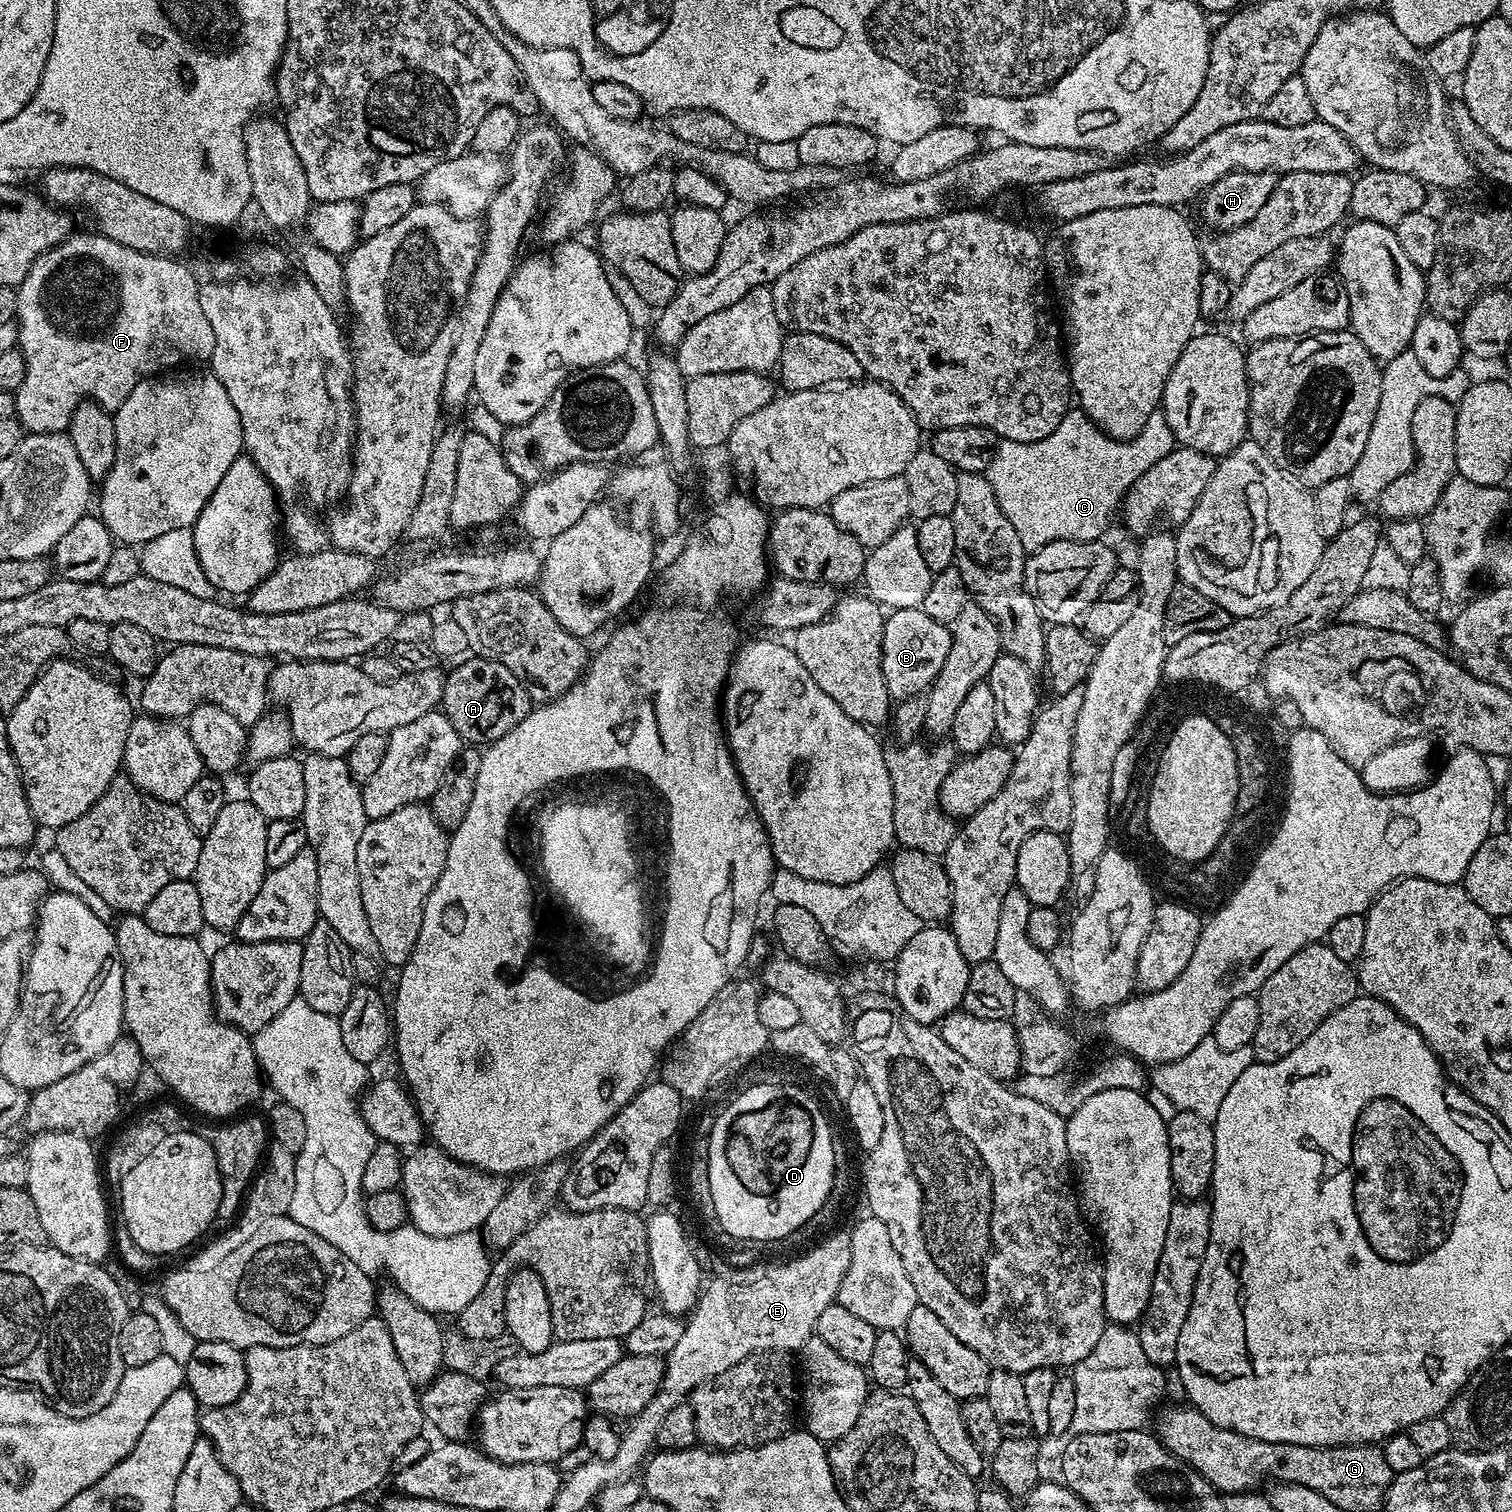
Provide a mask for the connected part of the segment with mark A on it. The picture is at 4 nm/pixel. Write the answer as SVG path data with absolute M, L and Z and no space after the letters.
M478 655L468 659L461 659L457 663L461 664L445 675L440 708L444 716L450 718L450 726L458 730L461 741L472 746L487 746L502 738L502 734L510 734L510 730L531 712L532 701L527 685L510 674L506 666Z

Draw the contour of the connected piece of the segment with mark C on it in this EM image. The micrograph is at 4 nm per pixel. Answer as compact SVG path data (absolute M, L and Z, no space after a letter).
M1070 410L1062 418L1062 422L1058 422L1058 430L1054 430L1054 434L1050 434L1046 438L1042 438L1038 442L1010 442L1009 440L1000 440L996 446L996 452L993 454L992 463L989 465L986 475L990 486L994 490L994 494L998 498L998 506L1002 506L1002 514L1006 514L1006 518L1010 518L1010 526L1014 526L1014 530L1018 530L1018 539L1022 541L1025 553L1031 554L1036 552L1042 546L1046 546L1055 540L1099 540L1105 534L1104 531L1112 524L1112 519L1117 519L1118 509L1123 505L1127 495L1138 482L1138 478L1142 478L1142 474L1146 474L1146 470L1150 470L1150 466L1154 466L1154 462L1159 462L1161 458L1166 458L1166 454L1170 454L1177 447L1174 434L1170 430L1170 422L1166 422L1163 411L1158 410L1154 414L1150 414L1150 418L1146 418L1146 426L1142 426L1142 430L1133 440L1125 440L1115 445L1116 449L1111 452L1108 449L1110 438L1106 433L1101 432L1095 424L1091 423L1087 416L1079 410Z

